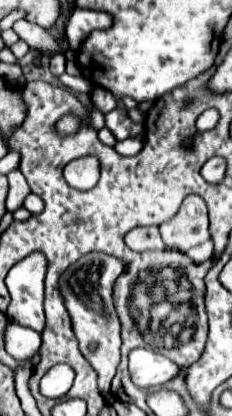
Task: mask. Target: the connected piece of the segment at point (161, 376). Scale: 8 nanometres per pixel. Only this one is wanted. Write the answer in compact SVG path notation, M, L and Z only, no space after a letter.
M132 349L128 355L130 377L138 387L162 387L178 373L178 367L150 349Z

